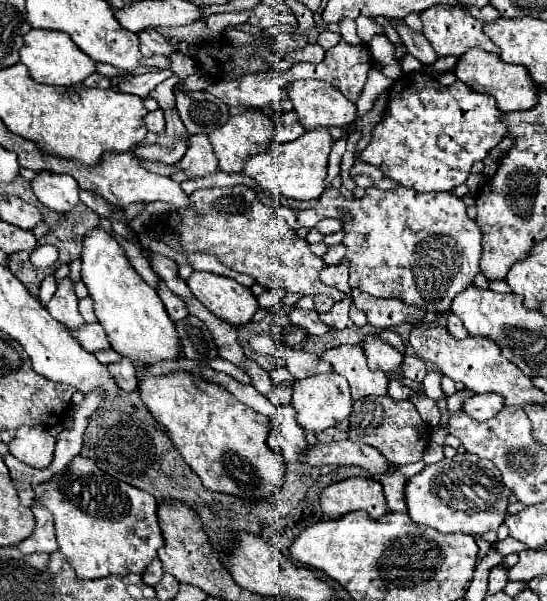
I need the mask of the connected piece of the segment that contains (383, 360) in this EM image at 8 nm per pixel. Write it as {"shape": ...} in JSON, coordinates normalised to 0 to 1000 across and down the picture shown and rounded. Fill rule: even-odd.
{"shape":[[[686,557],[667,561],[664,571],[671,571],[664,577],[664,584],[667,584],[671,601],[675,601],[675,611],[682,617],[700,617],[707,627],[726,631],[726,634],[733,634],[737,641],[751,644],[753,647],[775,647],[770,637],[757,636],[750,631],[737,631],[737,624],[733,624],[737,587],[733,584],[726,584],[722,577],[693,567]]]}

